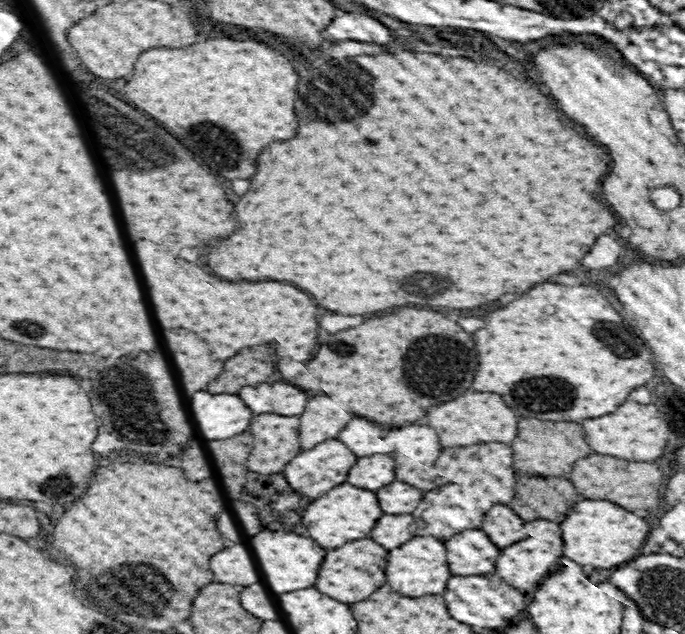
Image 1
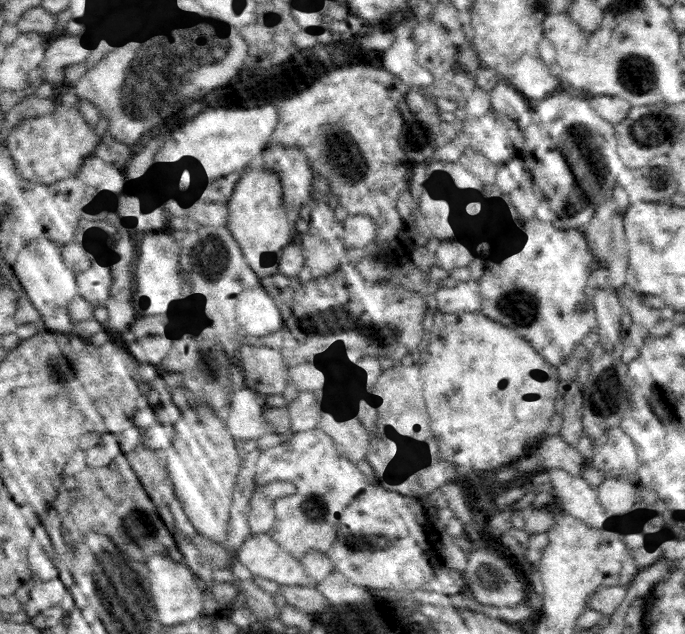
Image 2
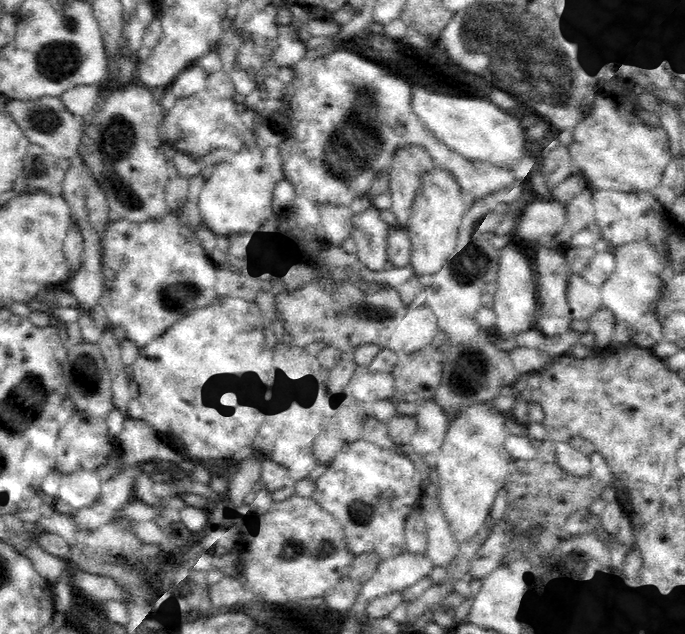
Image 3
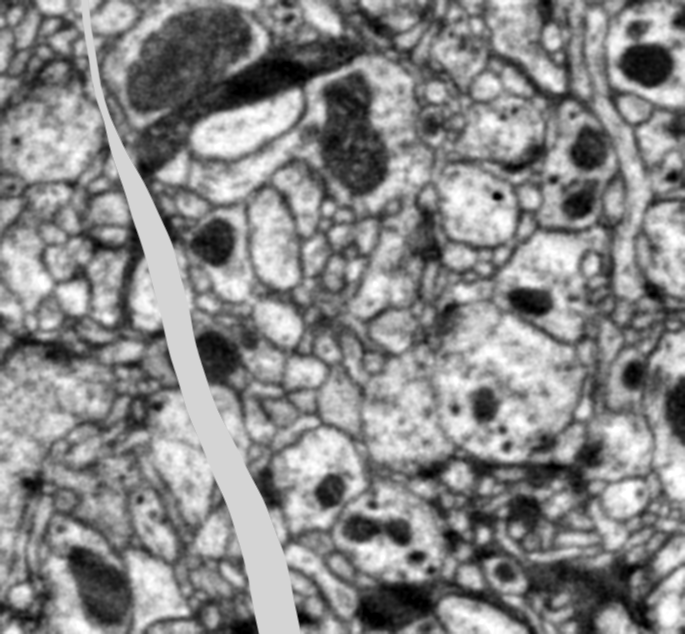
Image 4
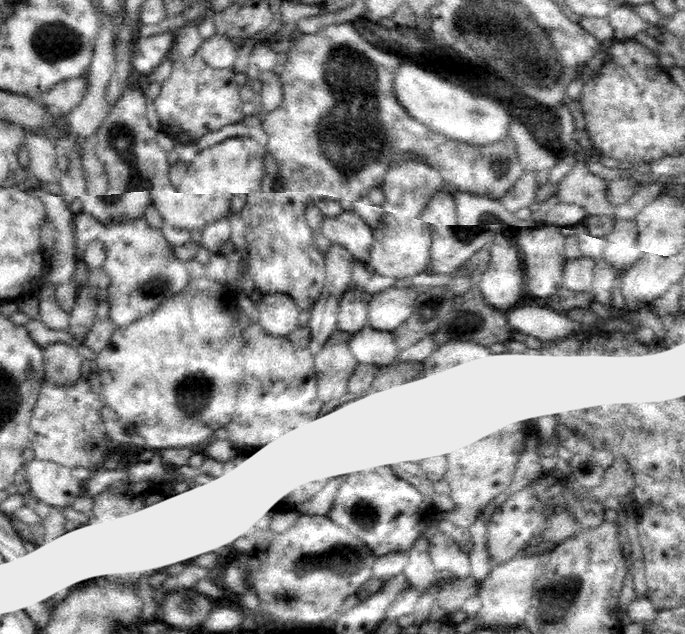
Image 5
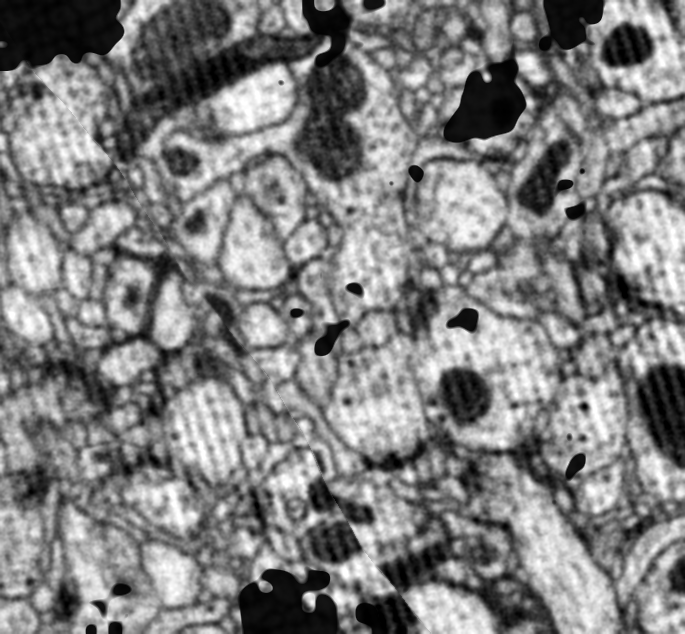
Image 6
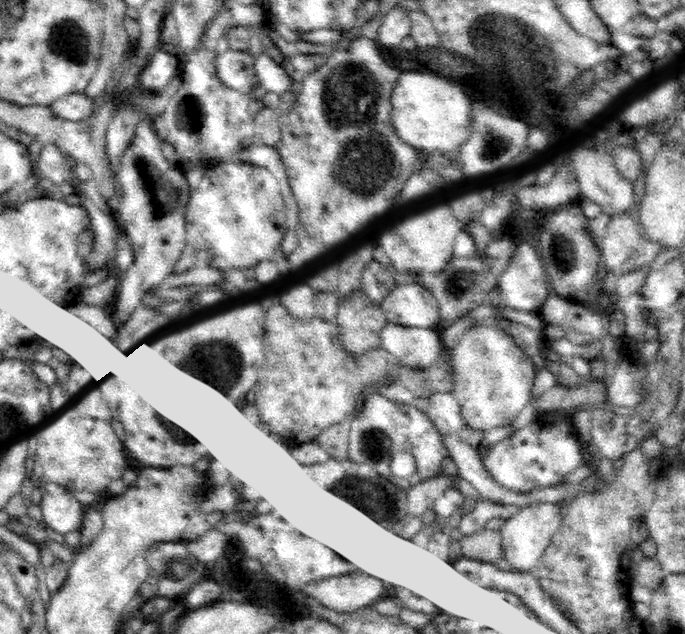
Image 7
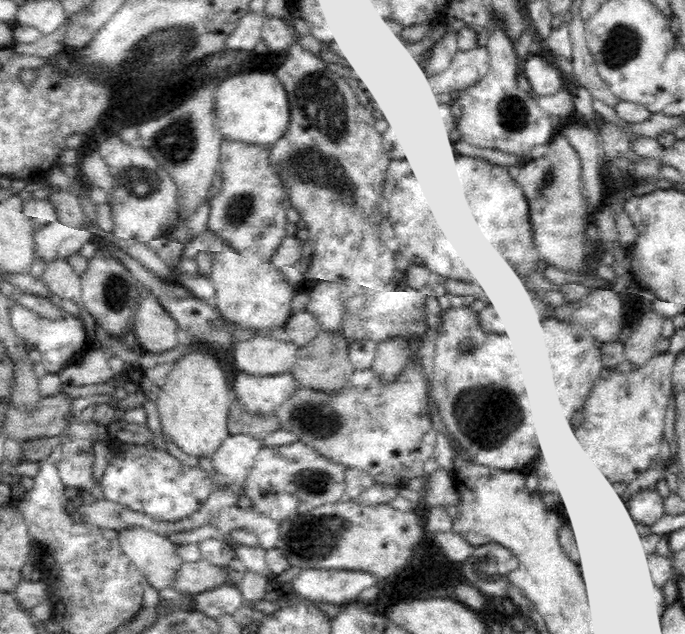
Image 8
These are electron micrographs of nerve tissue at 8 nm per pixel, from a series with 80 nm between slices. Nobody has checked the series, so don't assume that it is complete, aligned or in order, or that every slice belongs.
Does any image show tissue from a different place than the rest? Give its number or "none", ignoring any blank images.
1

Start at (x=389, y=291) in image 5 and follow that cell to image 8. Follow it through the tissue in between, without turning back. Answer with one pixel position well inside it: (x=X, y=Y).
(x=255, y=357)

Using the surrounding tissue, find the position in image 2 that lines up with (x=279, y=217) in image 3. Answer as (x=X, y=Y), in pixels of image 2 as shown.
(x=415, y=228)

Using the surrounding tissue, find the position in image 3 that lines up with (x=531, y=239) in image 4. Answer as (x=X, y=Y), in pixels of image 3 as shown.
(x=180, y=233)

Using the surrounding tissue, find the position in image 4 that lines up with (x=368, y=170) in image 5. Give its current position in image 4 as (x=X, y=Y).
(x=337, y=185)

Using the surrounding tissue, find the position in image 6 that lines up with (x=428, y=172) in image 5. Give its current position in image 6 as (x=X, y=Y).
(x=258, y=170)

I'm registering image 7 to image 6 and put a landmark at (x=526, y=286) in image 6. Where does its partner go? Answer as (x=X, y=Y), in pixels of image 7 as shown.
(x=171, y=298)

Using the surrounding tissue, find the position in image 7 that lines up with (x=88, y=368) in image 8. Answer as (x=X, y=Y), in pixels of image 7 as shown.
(x=600, y=335)

